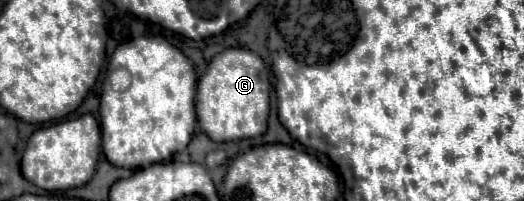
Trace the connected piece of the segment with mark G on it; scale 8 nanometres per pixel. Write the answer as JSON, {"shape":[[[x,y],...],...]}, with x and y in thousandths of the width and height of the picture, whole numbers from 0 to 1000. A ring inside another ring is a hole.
{"shape":[[[431,239],[401,299],[393,368],[378,398],[374,567],[382,637],[408,706],[485,687],[504,667],[515,557],[511,458],[515,408],[500,289],[473,239]]]}

